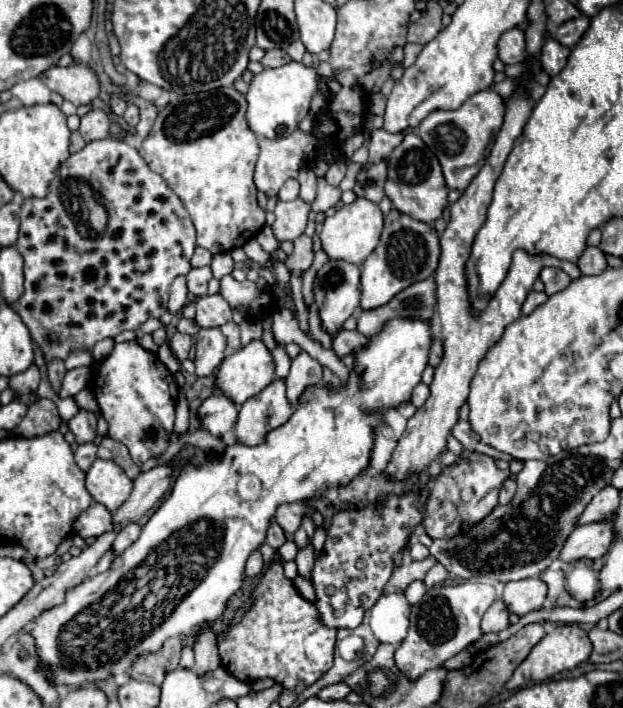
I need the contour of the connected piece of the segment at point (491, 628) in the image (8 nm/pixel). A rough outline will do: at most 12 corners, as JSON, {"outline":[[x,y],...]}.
{"outline":[[496,600],[482,618],[482,632],[508,628],[508,610]]}

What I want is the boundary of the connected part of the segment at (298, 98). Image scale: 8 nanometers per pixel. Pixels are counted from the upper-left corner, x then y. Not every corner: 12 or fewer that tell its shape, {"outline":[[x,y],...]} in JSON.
{"outline":[[302,62],[264,68],[246,92],[256,136],[292,134],[318,90]]}

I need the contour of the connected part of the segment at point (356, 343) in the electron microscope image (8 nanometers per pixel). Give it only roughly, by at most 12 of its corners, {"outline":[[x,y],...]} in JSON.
{"outline":[[340,330],[332,350],[354,354],[368,342],[358,330]]}

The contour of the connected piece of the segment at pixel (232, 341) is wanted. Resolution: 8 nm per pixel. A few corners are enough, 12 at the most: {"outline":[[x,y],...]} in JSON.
{"outline":[[226,322],[220,330],[228,340],[228,348],[240,350],[240,328]]}

